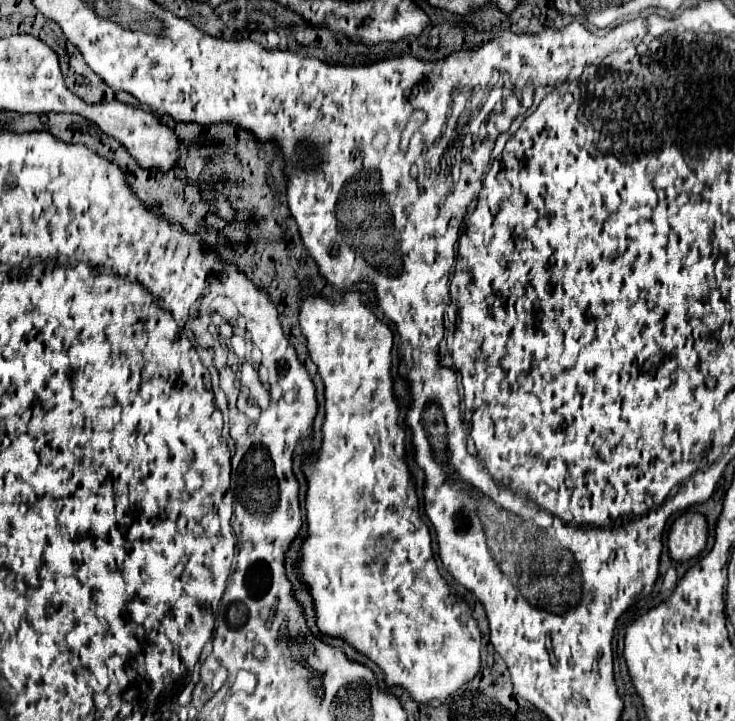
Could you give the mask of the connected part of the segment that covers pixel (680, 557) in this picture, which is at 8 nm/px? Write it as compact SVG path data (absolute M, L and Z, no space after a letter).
M686 512L674 520L668 534L668 554L676 564L696 558L706 546L706 520L700 514Z

